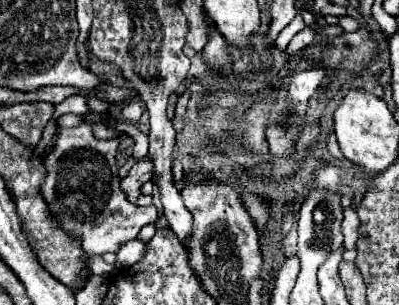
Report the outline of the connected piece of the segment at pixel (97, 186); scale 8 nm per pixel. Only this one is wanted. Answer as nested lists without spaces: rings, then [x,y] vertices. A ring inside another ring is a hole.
[[[88,97],[88,113],[82,115],[82,123],[72,127],[72,129],[60,129],[58,137],[56,137],[56,145],[52,145],[52,149],[48,153],[44,153],[42,157],[42,165],[46,169],[46,179],[40,187],[40,195],[48,205],[48,211],[52,215],[52,219],[62,227],[62,231],[66,231],[74,241],[80,243],[82,251],[88,255],[102,255],[102,253],[116,253],[120,243],[126,243],[130,239],[136,239],[138,231],[148,225],[148,223],[156,223],[158,215],[156,215],[156,207],[148,205],[148,207],[136,207],[126,199],[126,193],[120,187],[120,175],[118,175],[118,167],[116,167],[116,149],[118,149],[118,139],[98,139],[94,137],[94,125],[102,123],[110,129],[116,129],[114,125],[110,125],[110,103],[98,97]]]

